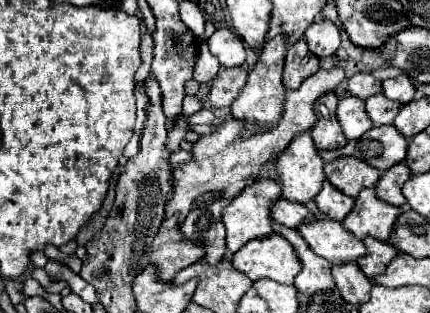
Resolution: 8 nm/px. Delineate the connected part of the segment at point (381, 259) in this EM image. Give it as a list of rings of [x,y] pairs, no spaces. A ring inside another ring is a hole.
[[[365,238],[363,244],[365,244],[365,248],[367,248],[367,256],[359,258],[357,264],[361,266],[361,270],[363,270],[363,274],[365,274],[367,278],[385,272],[387,264],[399,254],[397,248],[393,248],[393,246],[387,244],[387,242],[379,242],[379,240],[375,240],[375,238]]]

